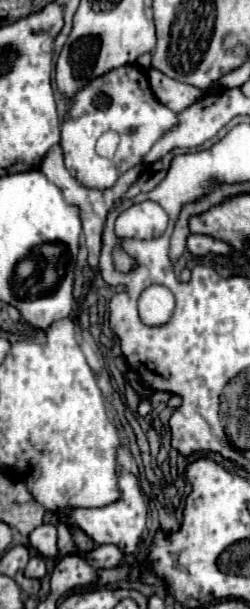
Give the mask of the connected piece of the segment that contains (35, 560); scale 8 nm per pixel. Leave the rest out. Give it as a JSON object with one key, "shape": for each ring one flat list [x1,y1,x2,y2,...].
{"shape":[[32,555,24,573,26,573,26,577,42,579,46,575,46,559,42,555]]}

